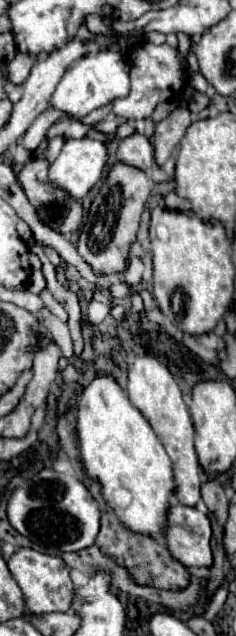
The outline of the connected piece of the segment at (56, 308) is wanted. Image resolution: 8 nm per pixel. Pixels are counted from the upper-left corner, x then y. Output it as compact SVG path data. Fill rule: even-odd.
M45 288L43 289L43 291L41 291L39 295L42 301L44 301L43 303L51 311L51 313L53 313L60 320L66 323L68 320L67 311L65 310L63 305L61 305L61 303L55 300L53 295L50 293L50 291L47 288Z

